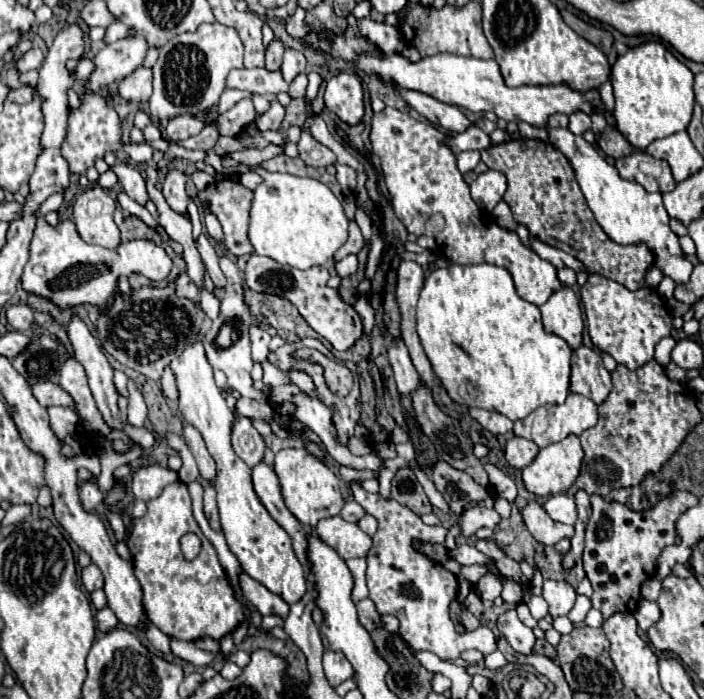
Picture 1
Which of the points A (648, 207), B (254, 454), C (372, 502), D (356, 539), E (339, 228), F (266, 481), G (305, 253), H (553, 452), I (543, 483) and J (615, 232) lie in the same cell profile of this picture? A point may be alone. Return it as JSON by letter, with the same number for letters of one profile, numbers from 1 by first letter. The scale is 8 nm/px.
{"A":1,"B":2,"C":3,"D":4,"E":5,"F":6,"G":5,"H":7,"I":7,"J":1}

